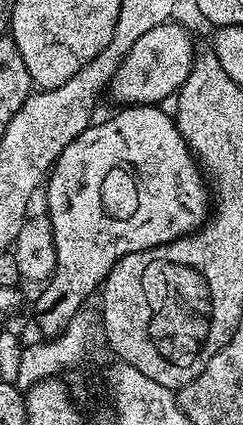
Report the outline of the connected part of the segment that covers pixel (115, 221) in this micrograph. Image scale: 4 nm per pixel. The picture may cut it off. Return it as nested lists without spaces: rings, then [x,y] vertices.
[[[130,104],[119,109],[122,111],[115,118],[91,124],[79,138],[68,144],[68,148],[64,148],[50,171],[44,186],[44,210],[52,224],[56,264],[52,277],[41,287],[42,295],[34,302],[34,318],[42,333],[39,335],[60,334],[87,305],[86,298],[99,293],[110,269],[124,256],[175,242],[206,225],[212,210],[207,179],[197,158],[191,154],[190,146],[183,140],[177,121],[171,115],[169,118],[162,109],[158,104]]]

